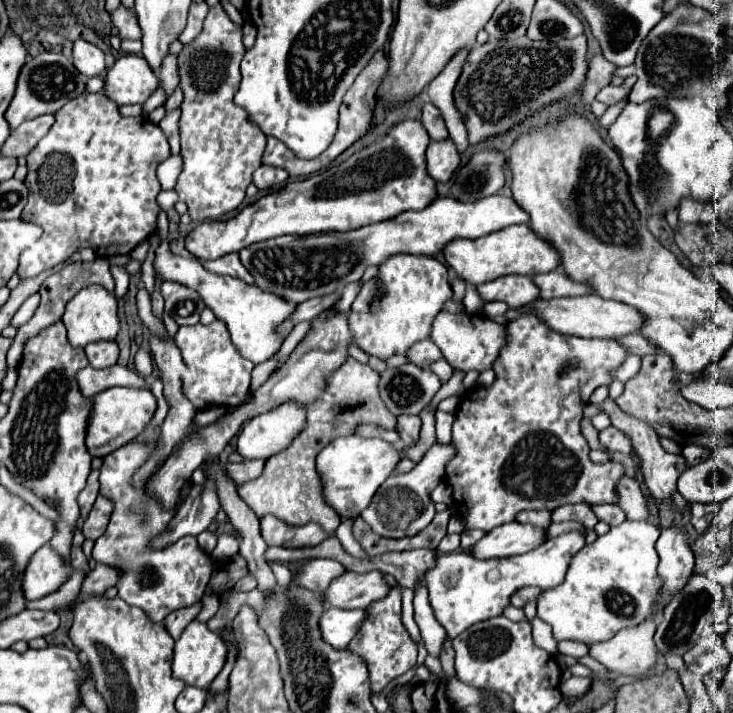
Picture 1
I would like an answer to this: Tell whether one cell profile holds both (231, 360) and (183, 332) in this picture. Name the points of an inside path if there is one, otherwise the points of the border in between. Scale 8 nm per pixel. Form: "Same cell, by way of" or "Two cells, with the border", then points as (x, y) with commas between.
Same cell, by way of (199, 365), (199, 349)

